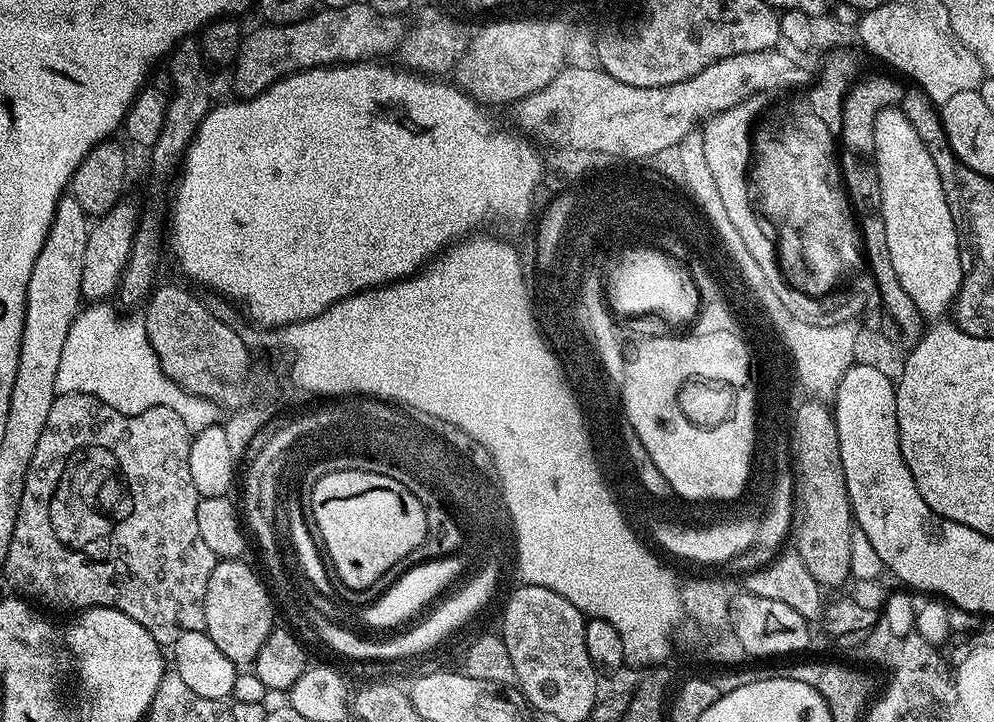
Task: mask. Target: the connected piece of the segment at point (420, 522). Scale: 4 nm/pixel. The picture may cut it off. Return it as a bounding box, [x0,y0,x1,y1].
[310,470,426,589]

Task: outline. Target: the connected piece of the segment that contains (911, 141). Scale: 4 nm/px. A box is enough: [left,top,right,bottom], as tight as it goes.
[871,107,966,321]

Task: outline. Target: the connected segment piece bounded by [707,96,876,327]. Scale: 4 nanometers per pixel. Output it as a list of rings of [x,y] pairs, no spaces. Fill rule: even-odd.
[[[747,96],[738,106],[725,112],[719,112],[708,121],[710,124],[707,137],[708,164],[711,164],[712,172],[715,173],[716,184],[719,184],[724,204],[727,205],[728,217],[735,221],[736,228],[739,228],[739,232],[743,233],[748,248],[751,248],[751,252],[755,253],[760,268],[763,269],[764,273],[767,273],[772,288],[776,289],[776,292],[784,298],[786,306],[789,307],[794,318],[802,321],[802,323],[824,327],[837,326],[838,323],[844,323],[847,320],[856,320],[859,317],[859,312],[867,306],[868,299],[871,296],[873,299],[876,292],[876,279],[871,274],[857,275],[851,281],[851,284],[853,283],[852,289],[845,296],[833,295],[831,298],[819,298],[808,296],[804,292],[799,292],[797,288],[789,286],[780,271],[778,249],[769,229],[762,223],[761,217],[754,207],[753,197],[750,195],[750,157],[752,155],[754,125],[757,123],[757,121],[755,122],[756,115],[764,108],[762,101],[760,96]]]

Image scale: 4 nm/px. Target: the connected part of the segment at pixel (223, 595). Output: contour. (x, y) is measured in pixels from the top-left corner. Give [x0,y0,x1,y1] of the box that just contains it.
[204,559,266,666]

